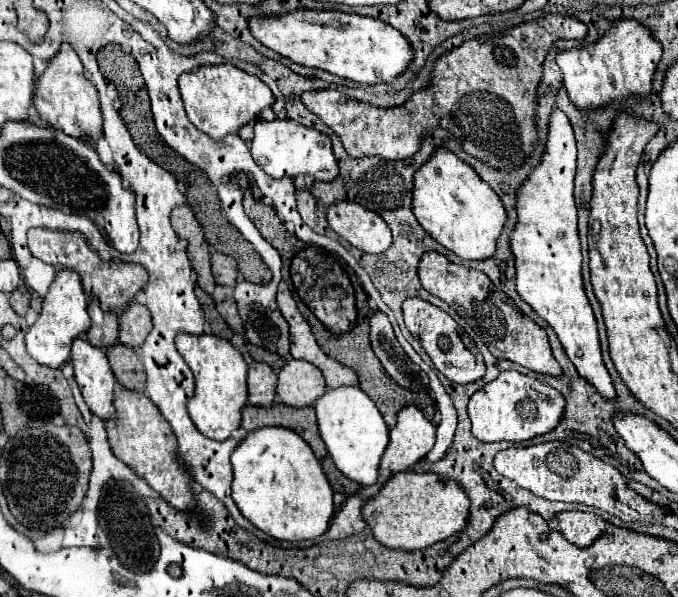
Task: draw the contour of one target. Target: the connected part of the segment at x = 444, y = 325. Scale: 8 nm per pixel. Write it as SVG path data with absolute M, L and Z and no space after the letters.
M405 299L403 301L403 319L407 329L415 339L419 339L425 353L431 357L433 365L451 381L451 383L475 383L485 375L483 355L479 353L473 339L439 307L423 299Z

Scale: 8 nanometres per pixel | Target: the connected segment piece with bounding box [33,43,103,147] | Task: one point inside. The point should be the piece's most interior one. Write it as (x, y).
(64, 98)

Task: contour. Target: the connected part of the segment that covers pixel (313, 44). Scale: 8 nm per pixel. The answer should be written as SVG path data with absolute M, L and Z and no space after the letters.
M297 9L279 17L251 17L251 35L265 47L289 57L291 61L347 77L357 83L383 83L401 75L413 59L409 41L391 25L341 11Z

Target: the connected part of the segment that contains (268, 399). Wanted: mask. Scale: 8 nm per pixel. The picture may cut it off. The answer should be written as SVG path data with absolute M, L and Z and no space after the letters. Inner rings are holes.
M251 361L247 385L249 385L249 405L267 407L275 401L277 375L267 363Z

